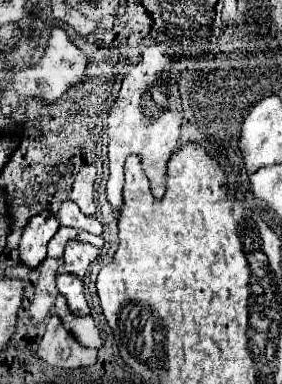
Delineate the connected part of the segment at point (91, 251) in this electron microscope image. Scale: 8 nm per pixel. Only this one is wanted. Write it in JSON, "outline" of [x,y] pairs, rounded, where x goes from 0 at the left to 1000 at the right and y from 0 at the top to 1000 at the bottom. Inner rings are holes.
{"outline":[[[248,628],[227,654],[227,690],[220,711],[255,711],[270,721],[298,721],[312,690],[348,669],[348,648],[319,633]]]}

